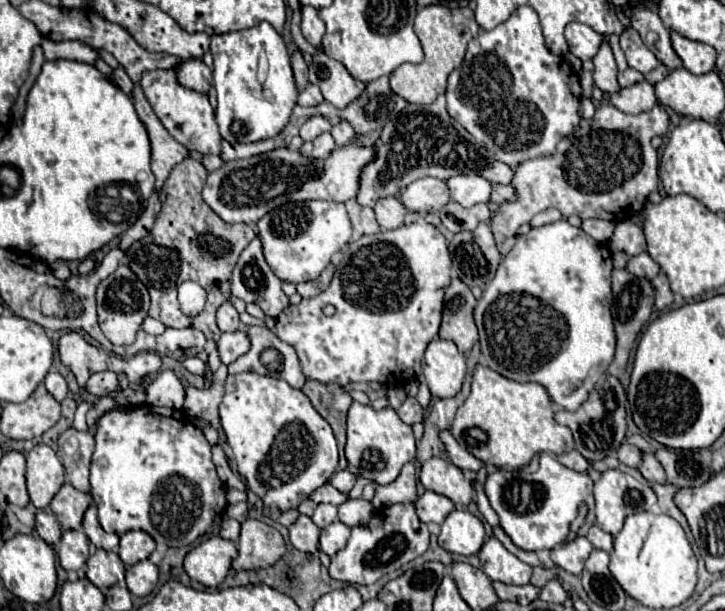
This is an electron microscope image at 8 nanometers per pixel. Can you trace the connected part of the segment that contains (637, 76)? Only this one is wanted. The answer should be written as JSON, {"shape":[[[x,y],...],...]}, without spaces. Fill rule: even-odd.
{"shape":[[[626,68],[624,72],[620,72],[618,74],[618,84],[624,88],[624,86],[632,86],[632,84],[636,84],[636,82],[640,82],[640,80],[644,80],[644,76],[638,72],[638,70],[634,70],[634,68]]]}

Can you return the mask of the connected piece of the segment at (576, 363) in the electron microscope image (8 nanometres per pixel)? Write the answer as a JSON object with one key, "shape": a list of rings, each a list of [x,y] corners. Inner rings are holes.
{"shape":[[[566,220],[532,228],[528,234],[520,236],[500,262],[494,280],[484,290],[474,310],[482,356],[488,366],[516,382],[538,382],[548,390],[552,402],[566,410],[576,410],[614,358],[616,336],[610,314],[610,274],[610,250]]]}

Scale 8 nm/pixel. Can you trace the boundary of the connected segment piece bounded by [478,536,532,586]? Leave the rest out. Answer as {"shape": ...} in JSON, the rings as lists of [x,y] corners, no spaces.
{"shape":[[[494,536],[486,538],[486,542],[482,544],[482,548],[478,552],[478,558],[482,564],[482,572],[492,580],[498,580],[504,584],[516,584],[516,586],[530,582],[532,566],[518,560]]]}

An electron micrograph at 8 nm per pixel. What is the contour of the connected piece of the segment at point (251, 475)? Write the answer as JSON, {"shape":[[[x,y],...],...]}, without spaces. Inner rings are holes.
{"shape":[[[254,372],[228,376],[226,394],[220,404],[220,418],[240,476],[246,480],[248,490],[252,490],[268,510],[286,512],[298,508],[300,502],[326,484],[338,468],[338,444],[330,424],[318,414],[302,390],[290,388],[290,384],[280,378],[260,376]]]}

